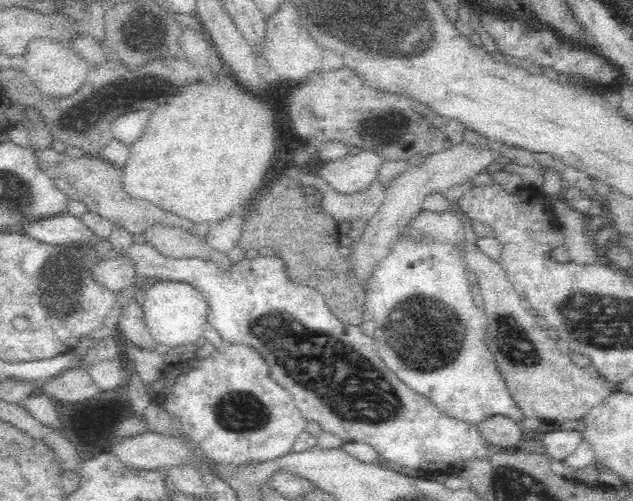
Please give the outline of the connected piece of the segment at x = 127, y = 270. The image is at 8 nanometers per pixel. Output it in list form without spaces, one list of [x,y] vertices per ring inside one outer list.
[[[127,260],[95,261],[91,264],[90,273],[97,286],[118,295],[137,281],[134,270]]]

